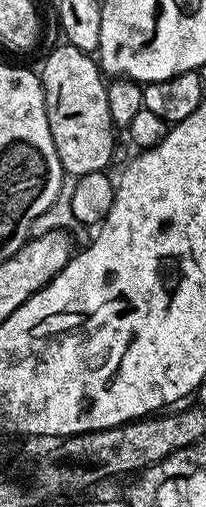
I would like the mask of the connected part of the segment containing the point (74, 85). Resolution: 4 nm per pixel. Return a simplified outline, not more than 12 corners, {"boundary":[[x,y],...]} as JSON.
{"boundary":[[89,52],[39,68],[65,175],[108,171],[116,132]]}

